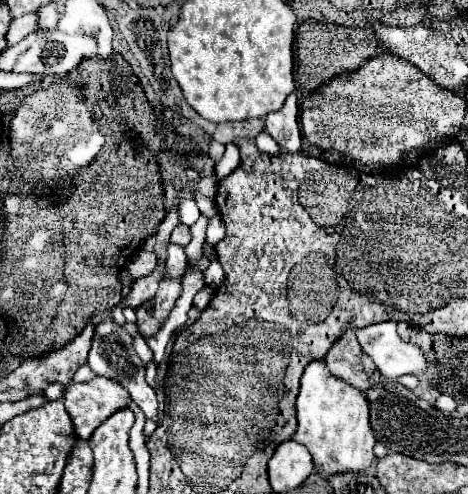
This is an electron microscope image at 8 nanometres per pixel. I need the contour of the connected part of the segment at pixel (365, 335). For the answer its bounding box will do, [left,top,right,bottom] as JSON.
[356,323,426,379]

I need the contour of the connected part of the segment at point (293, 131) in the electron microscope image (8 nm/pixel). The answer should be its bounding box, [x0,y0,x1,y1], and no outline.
[266,93,302,153]

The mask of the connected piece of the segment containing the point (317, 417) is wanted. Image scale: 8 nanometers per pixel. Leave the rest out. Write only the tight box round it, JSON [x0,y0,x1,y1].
[294,359,378,477]

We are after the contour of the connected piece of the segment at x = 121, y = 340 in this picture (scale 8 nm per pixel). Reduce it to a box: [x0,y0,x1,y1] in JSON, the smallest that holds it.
[88,315,158,419]

